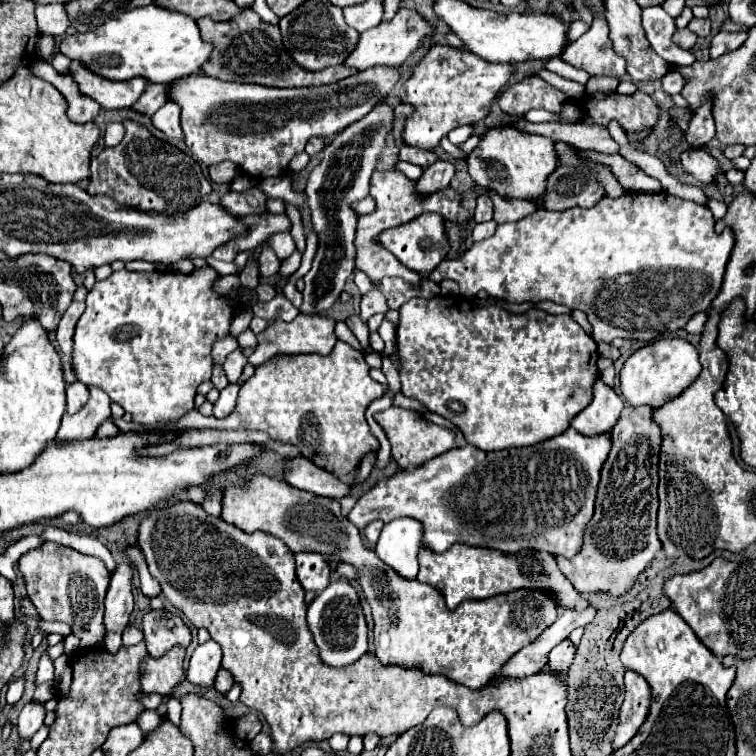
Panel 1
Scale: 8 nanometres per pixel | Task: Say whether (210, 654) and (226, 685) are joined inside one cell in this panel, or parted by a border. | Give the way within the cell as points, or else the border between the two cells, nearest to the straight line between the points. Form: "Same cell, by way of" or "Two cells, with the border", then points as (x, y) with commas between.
Two cells, with the border (214, 687), (216, 677), (218, 676), (218, 673), (220, 672), (221, 668)

